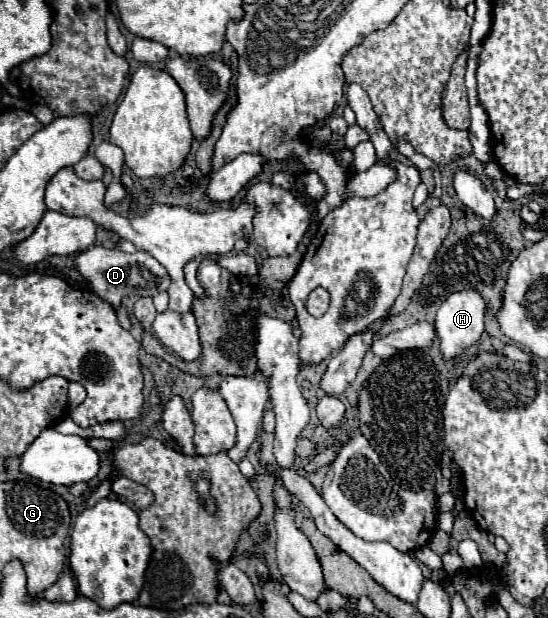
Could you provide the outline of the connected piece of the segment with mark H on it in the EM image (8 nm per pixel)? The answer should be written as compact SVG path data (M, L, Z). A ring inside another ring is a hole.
M476 290L454 292L438 308L436 334L446 360L476 344L484 332L486 302Z

